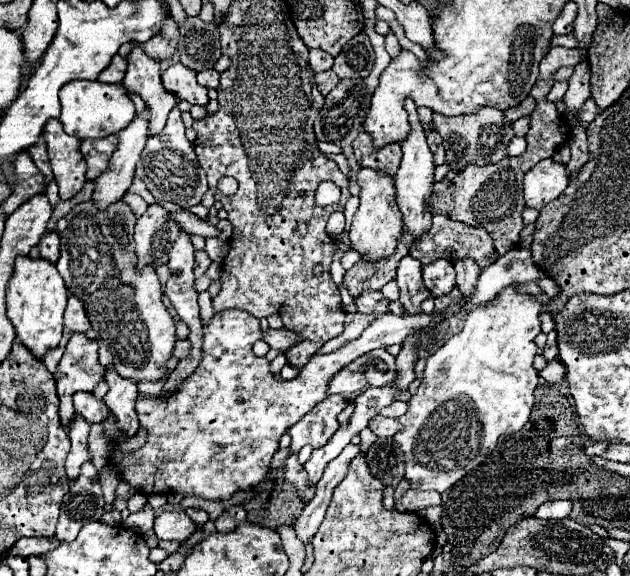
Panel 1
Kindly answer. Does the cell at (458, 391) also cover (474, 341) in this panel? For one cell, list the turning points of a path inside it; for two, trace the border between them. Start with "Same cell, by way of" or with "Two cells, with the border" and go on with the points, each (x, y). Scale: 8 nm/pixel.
Same cell, by way of (458, 366)

